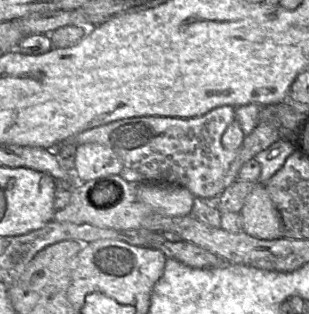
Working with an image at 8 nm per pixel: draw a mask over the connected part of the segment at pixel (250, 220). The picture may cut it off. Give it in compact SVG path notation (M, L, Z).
M255 183L240 214L243 219L243 231L248 235L264 240L284 237L279 212L265 183Z

